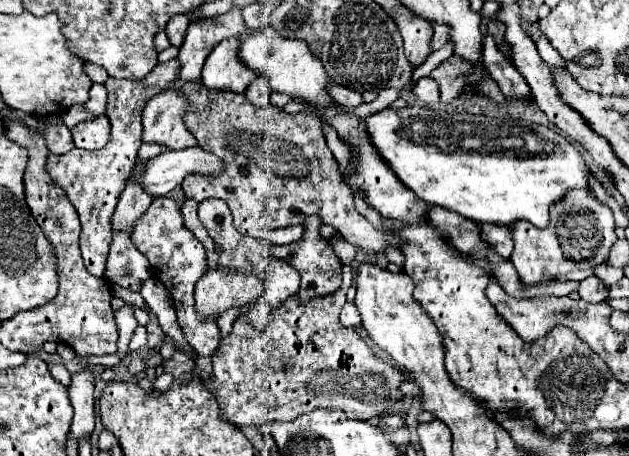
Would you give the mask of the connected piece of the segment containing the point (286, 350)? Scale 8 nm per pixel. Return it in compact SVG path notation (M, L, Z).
M344 266L344 270L342 270L342 286L340 286L336 292L332 292L332 294L328 294L328 296L316 296L316 298L312 298L312 300L300 300L298 294L292 294L288 300L284 300L284 304L280 304L280 306L274 308L274 312L270 314L270 320L268 320L268 324L266 324L264 330L256 330L256 328L248 322L246 312L240 314L240 316L236 318L236 322L232 324L232 332L230 332L228 336L222 338L222 344L218 346L218 350L216 350L214 356L212 356L212 364L214 364L212 384L206 384L206 388L214 388L212 394L216 396L218 404L220 404L220 410L222 410L220 416L224 416L224 420L228 420L230 424L242 428L242 426L250 426L250 424L262 426L262 424L266 424L266 422L270 422L270 420L296 420L296 418L302 416L302 414L308 414L308 412L312 412L312 410L316 410L316 408L328 408L328 406L330 406L330 408L340 408L340 410L344 410L348 416L360 418L360 420L382 418L384 412L390 410L388 400L390 400L390 396L402 396L400 386L402 386L402 382L406 380L406 372L400 370L400 368L396 368L396 366L382 366L382 360L376 358L376 356L372 354L370 346L362 340L360 330L358 330L358 328L352 328L352 326L350 326L350 328L348 328L348 326L342 326L342 322L340 322L340 310L342 310L342 306L344 306L344 302L346 302L346 290L348 290L350 286L352 286L352 268Z

